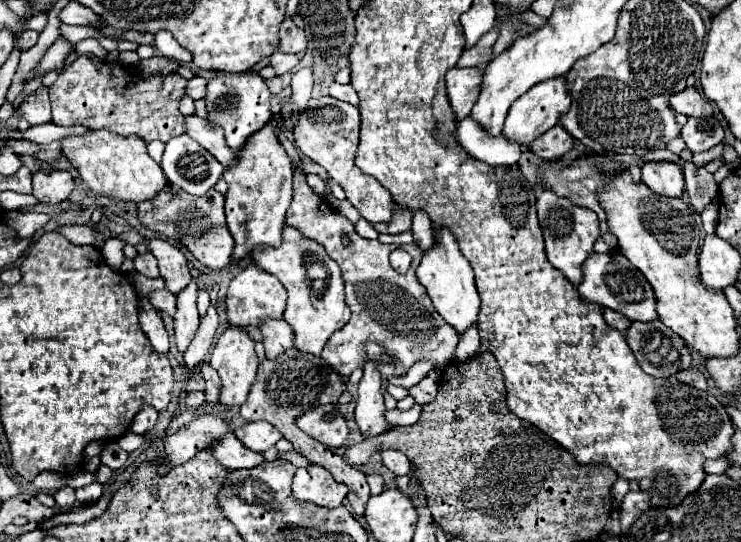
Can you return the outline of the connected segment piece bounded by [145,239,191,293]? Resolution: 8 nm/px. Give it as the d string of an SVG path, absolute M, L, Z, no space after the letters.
M145 239L145 241L147 241L149 251L159 261L159 271L167 283L167 289L171 293L179 293L179 289L183 289L183 285L187 285L187 281L191 281L187 257L183 255L183 251L179 247L171 245L165 239Z

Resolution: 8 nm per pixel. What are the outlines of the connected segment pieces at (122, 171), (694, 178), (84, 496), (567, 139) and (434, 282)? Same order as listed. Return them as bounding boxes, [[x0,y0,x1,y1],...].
[[61,131,165,203],[683,161,717,213],[75,481,103,505],[529,125,575,159],[417,227,479,333]]

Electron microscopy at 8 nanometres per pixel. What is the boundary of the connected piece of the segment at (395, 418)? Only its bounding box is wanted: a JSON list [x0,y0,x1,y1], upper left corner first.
[387,405,421,427]

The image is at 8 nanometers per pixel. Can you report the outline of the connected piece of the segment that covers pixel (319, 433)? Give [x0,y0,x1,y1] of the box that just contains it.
[297,405,349,449]

